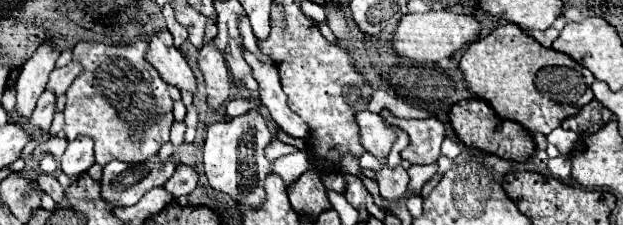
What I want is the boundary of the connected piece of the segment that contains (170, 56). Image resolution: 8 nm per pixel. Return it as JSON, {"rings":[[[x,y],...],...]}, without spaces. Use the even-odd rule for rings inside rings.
{"rings":[[[160,31],[154,37],[150,37],[148,45],[150,45],[150,51],[146,53],[146,59],[158,69],[160,77],[168,85],[174,85],[180,91],[196,93],[194,73],[188,67],[182,53],[174,47],[172,35],[168,31]]]}

